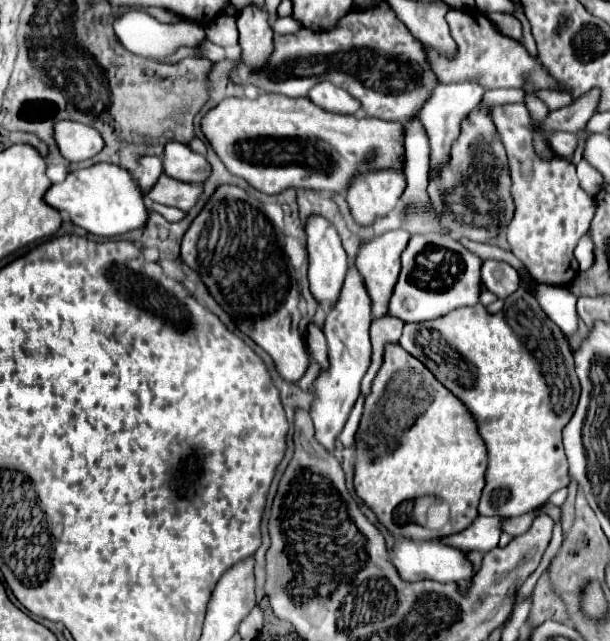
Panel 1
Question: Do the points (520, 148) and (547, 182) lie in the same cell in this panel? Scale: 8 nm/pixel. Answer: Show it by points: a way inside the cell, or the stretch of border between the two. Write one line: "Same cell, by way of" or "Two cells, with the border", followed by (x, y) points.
Same cell, by way of (536, 164)

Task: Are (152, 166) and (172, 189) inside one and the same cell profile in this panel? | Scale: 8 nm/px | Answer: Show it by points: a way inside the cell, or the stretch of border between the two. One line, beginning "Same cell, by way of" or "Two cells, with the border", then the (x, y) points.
Two cells, with the border (146, 194), (149, 191), (151, 191), (151, 189), (153, 189), (154, 186), (156, 186), (159, 177), (162, 174), (164, 174)

